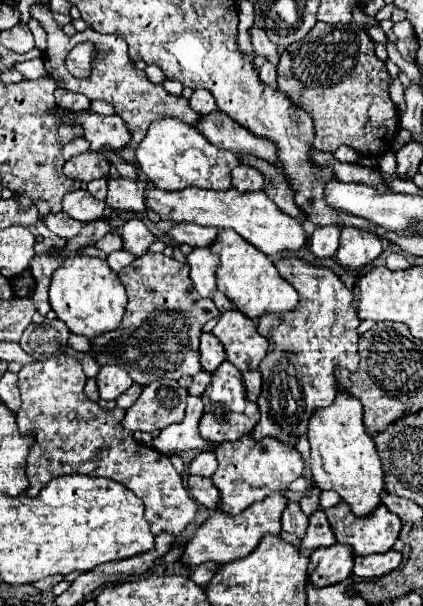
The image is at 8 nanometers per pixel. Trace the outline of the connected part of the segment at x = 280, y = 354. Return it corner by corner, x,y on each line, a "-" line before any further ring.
277,258
279,274
299,292
299,304
287,314
265,314
259,320
257,332
267,338
269,352
263,358
259,372
263,374
263,390
257,398
261,420
253,430
255,440
275,436
277,440
297,446
297,440
307,434
309,418
315,408
333,404
337,394
335,368
345,366
349,372
357,368
359,318
355,298
345,284
329,270
305,264
297,258

